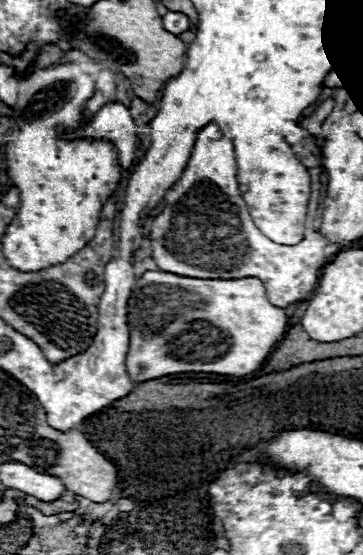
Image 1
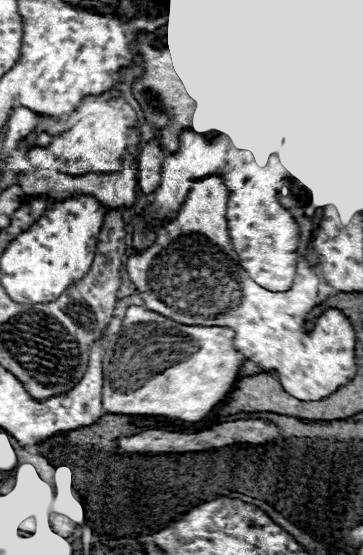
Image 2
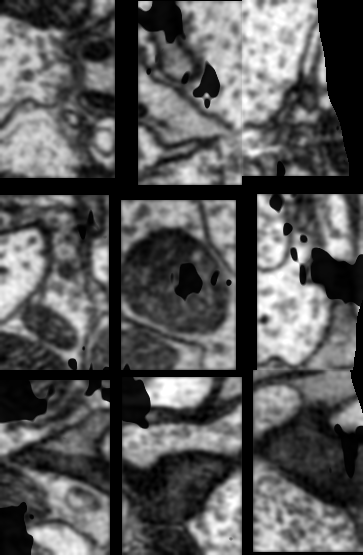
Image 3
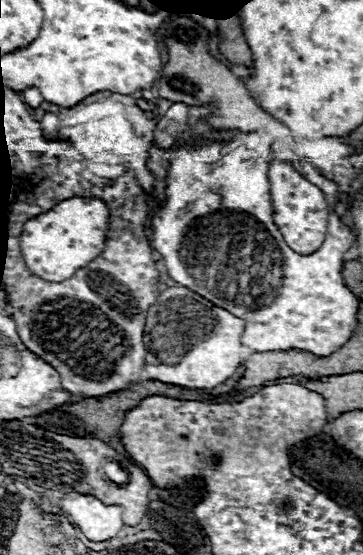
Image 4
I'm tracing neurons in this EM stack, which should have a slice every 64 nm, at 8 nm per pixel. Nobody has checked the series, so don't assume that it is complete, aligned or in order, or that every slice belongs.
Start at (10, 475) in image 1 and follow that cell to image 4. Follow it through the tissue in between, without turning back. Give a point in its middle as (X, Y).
(99, 523)

